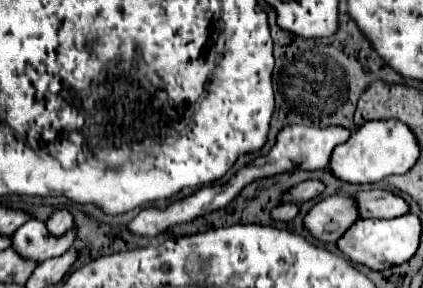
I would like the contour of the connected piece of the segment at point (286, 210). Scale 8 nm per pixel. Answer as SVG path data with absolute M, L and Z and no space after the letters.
M281 204L281 206L271 210L271 220L275 220L275 222L289 222L289 220L293 220L297 216L297 212L299 212L299 206L295 206L295 204Z

